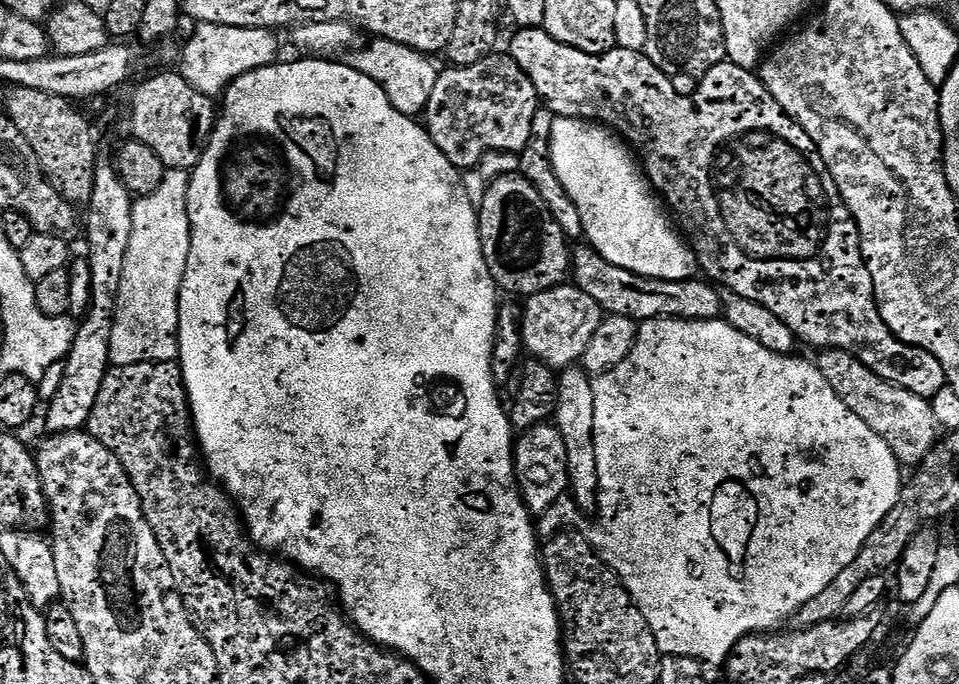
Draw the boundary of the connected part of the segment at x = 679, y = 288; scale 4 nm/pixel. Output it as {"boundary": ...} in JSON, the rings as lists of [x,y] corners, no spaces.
{"boundary":[[[591,246],[576,248],[572,253],[571,279],[608,316],[625,316],[637,322],[646,320],[719,320],[722,316],[722,296],[711,283],[702,278],[691,280],[659,280],[622,270],[614,262],[606,262]]]}

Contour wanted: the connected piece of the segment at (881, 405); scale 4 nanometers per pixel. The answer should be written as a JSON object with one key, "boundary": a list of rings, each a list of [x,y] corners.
{"boundary":[[[828,348],[821,354],[818,359],[820,373],[830,386],[834,386],[838,398],[842,398],[842,402],[846,402],[846,406],[850,406],[850,410],[854,410],[854,414],[886,442],[886,446],[890,446],[901,465],[919,466],[938,443],[938,421],[931,403],[919,397],[911,387],[900,388],[884,380],[857,353],[844,348]]]}

